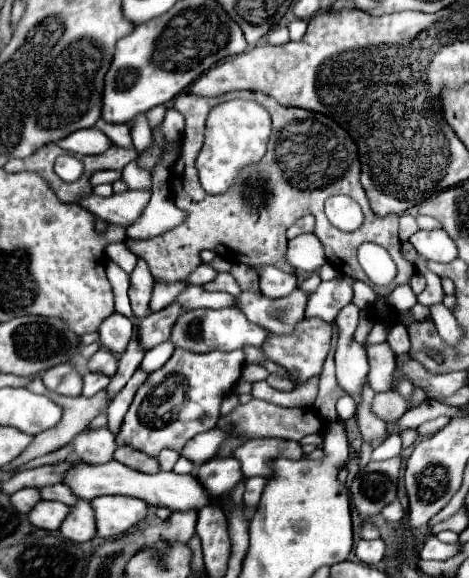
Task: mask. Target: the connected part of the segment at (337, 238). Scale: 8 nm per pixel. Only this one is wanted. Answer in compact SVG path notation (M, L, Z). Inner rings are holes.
M229 91L219 97L199 97L191 93L179 93L175 97L173 107L185 117L185 135L181 141L181 155L173 167L171 187L175 191L175 205L187 213L187 219L179 227L163 235L125 241L127 249L149 265L149 271L155 279L163 283L185 281L187 275L191 275L191 271L195 271L195 267L203 263L201 261L203 249L211 249L231 263L245 263L255 271L259 271L265 265L273 265L285 273L293 273L294 268L285 258L288 242L287 227L293 225L299 217L309 213L315 217L314 234L322 245L325 245L325 255L329 263L337 269L347 267L347 271L343 273L353 275L359 281L367 281L367 277L357 263L357 247L365 241L371 241L377 245L383 245L389 251L389 255L397 265L397 277L391 285L383 289L375 289L377 301L371 305L371 313L375 321L395 323L395 311L387 303L387 297L395 289L395 283L411 281L411 277L415 275L415 265L401 255L401 239L397 235L399 217L397 215L377 217L369 209L365 191L359 183L359 171L361 171L359 151L355 151L355 141L341 125L337 125L333 119L321 113L283 107L275 99L259 91ZM229 99L253 99L263 107L267 107L273 119L273 131L267 145L267 153L261 159L261 163L257 163L257 167L253 165L243 169L237 177L237 183L227 193L209 195L203 191L199 183L195 160L204 143L205 119L209 109ZM297 189L309 189L309 191L297 191ZM339 193L351 195L353 199L357 199L357 203L365 213L363 225L351 233L331 225L323 213L325 199ZM307 199L309 199L309 209L307 209Z

